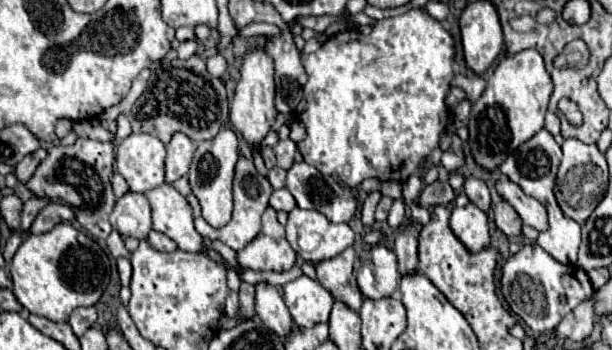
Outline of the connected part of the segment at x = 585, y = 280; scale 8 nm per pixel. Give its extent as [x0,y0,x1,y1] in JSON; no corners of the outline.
[501,245,593,333]

